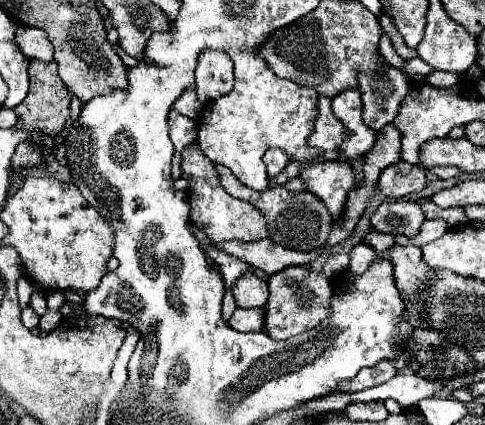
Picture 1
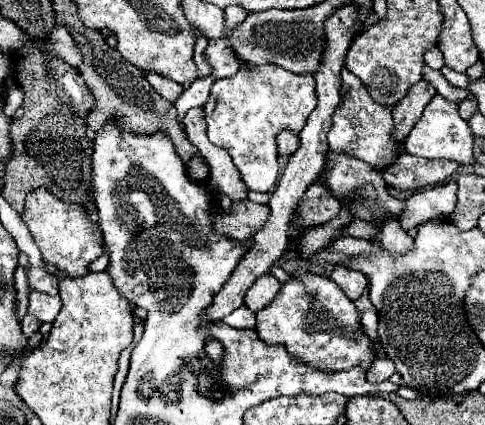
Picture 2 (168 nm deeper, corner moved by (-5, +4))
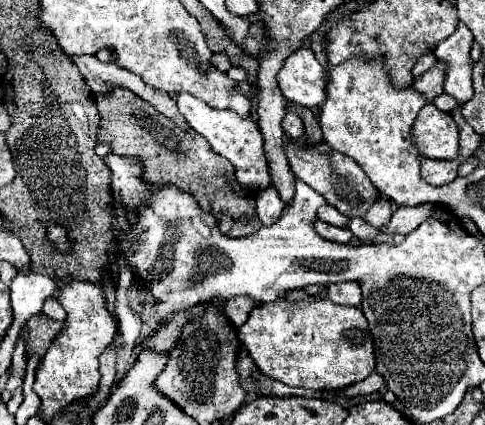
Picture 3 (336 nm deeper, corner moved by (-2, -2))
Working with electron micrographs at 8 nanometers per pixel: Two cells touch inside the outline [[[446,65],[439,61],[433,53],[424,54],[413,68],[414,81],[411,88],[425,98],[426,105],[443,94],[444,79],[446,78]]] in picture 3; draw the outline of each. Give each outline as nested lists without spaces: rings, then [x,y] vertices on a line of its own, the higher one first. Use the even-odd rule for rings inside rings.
[[[433,53],[424,54],[424,56],[419,58],[413,68],[413,76],[417,77],[425,74],[427,70],[430,70],[431,66],[436,65],[438,62],[438,58]]]
[[[439,61],[430,67],[425,74],[414,77],[411,88],[425,98],[426,105],[431,105],[432,100],[443,94],[444,79],[446,78],[446,65],[444,61]]]

